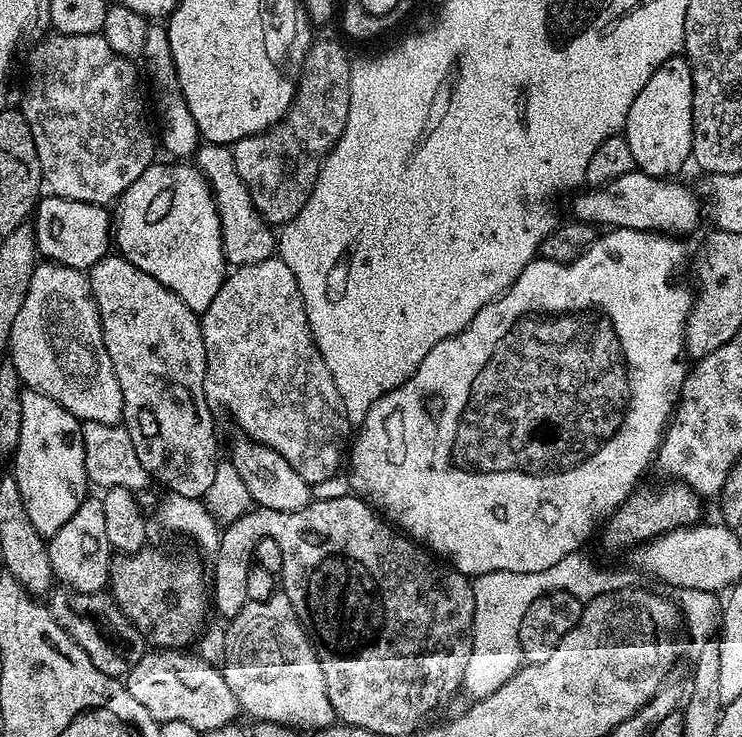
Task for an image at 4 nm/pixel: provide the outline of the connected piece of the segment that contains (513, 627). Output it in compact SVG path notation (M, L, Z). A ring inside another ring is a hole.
M569 552L560 562L554 562L546 570L537 572L491 572L475 577L472 589L474 590L474 622L472 623L472 653L470 662L466 662L466 674L462 685L463 695L472 697L473 701L486 698L498 690L510 679L525 663L524 655L520 649L520 627L522 618L526 618L526 610L530 610L530 602L544 595L545 592L567 590L580 599L581 602L593 600L596 596L606 592L615 592L621 587L622 580L616 572L603 572L592 560L587 560L580 552Z

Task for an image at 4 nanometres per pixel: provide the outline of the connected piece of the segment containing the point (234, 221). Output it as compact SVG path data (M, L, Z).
M201 143L194 153L194 166L204 175L208 189L216 203L216 213L220 219L220 233L224 247L224 259L229 265L239 266L266 262L273 259L278 252L278 236L273 225L262 218L246 190L246 182L234 166L234 154L227 144Z

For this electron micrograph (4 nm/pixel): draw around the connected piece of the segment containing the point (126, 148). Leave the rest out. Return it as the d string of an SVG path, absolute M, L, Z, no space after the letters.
M51 34L32 52L32 57L28 60L28 85L24 88L24 104L22 111L26 122L30 122L30 134L34 134L34 146L38 150L38 162L40 163L40 175L47 191L53 196L64 196L68 200L78 202L90 202L91 204L111 205L119 201L121 194L157 159L158 140L154 135L154 128L148 125L148 112L144 109L144 100L140 97L140 84L136 81L136 68L131 59L126 56L119 56L106 42L103 34L87 36L78 34L77 36L61 36Z

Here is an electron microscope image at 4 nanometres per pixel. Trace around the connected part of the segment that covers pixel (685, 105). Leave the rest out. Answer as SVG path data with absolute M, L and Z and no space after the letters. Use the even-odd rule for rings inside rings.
M680 54L662 62L662 66L650 74L650 82L638 90L638 98L634 98L634 106L630 106L622 135L630 146L630 154L634 154L639 171L647 176L672 178L684 163L689 163L692 155L693 94L692 71L687 59Z

